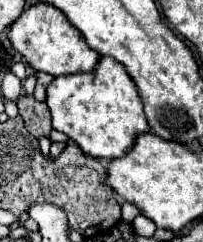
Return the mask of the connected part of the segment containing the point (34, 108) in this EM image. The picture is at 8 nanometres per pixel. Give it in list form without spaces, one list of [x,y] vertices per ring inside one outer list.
[[[20,96],[16,104],[18,104],[18,114],[24,118],[24,124],[32,136],[36,138],[50,136],[52,126],[46,102],[36,102],[34,96]]]

